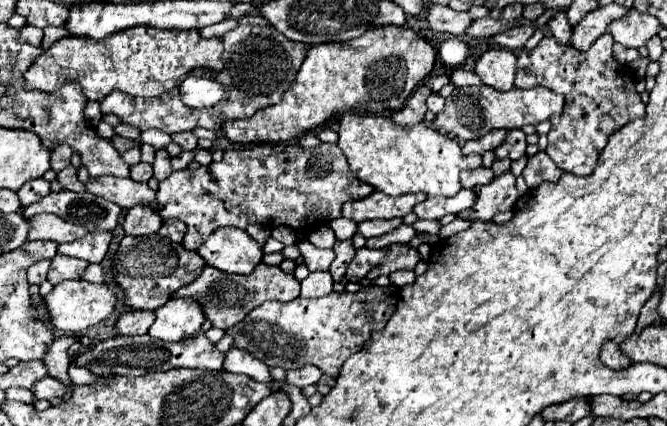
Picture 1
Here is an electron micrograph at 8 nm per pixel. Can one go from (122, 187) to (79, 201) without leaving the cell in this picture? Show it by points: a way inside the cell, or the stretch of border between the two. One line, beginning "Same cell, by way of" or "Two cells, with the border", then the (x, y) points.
Two cells, with the border (86, 191), (90, 192), (90, 194), (93, 194), (94, 196), (104, 198), (104, 200), (109, 200), (114, 204), (120, 205), (120, 208), (123, 209)

